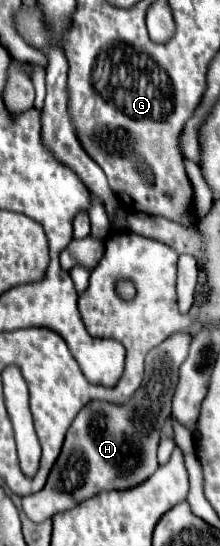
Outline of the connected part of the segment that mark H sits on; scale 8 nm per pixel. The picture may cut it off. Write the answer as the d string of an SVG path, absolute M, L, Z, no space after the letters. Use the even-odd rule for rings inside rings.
M153 350L145 360L143 384L129 404L117 406L109 402L91 402L77 414L65 436L63 450L51 468L47 484L39 492L23 498L23 510L29 520L43 522L57 512L75 508L83 498L91 498L101 490L131 488L157 470L159 430L169 416L171 396L179 380L179 366L185 358L187 350ZM81 466L87 466L83 476Z

